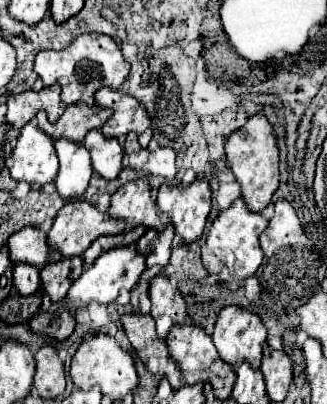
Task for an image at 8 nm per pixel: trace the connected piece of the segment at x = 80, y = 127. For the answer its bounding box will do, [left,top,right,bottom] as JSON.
[36,104,110,142]

